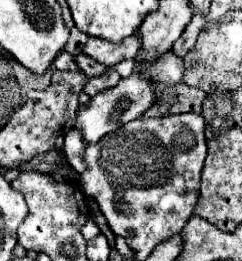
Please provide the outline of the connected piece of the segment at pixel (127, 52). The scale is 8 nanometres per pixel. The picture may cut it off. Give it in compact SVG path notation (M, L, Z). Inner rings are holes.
M135 32L133 36L119 40L119 42L89 38L83 52L105 66L115 66L117 62L121 62L125 58L135 58L139 48L141 48L141 36L139 36L139 32Z

